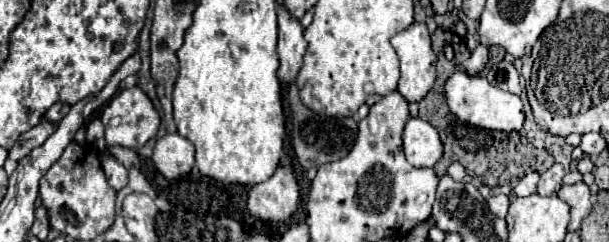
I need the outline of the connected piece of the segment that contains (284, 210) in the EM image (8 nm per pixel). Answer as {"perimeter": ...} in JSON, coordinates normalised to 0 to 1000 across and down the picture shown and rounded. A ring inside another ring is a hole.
{"perimeter":[[[461,686],[438,752],[419,760],[412,777],[406,868],[429,909],[468,917],[488,868],[488,843],[491,843],[488,744],[475,694]]]}

